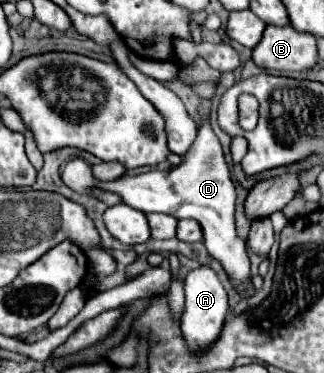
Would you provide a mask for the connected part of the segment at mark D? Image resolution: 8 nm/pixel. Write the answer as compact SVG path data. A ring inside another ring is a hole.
M205 122L199 128L199 134L189 148L189 152L183 156L181 164L171 168L171 170L149 170L143 174L125 174L117 180L103 182L93 176L91 164L87 164L81 158L73 158L67 162L63 174L61 174L65 186L69 186L77 194L91 194L91 190L101 190L101 192L113 192L121 198L123 204L137 208L145 214L149 212L165 212L173 214L175 218L193 218L201 224L203 234L205 234L205 246L209 254L219 260L233 284L235 290L243 290L251 282L249 274L249 256L245 252L245 240L237 236L235 230L235 184L231 180L229 166L223 156L221 142L217 140L215 132L211 126Z

